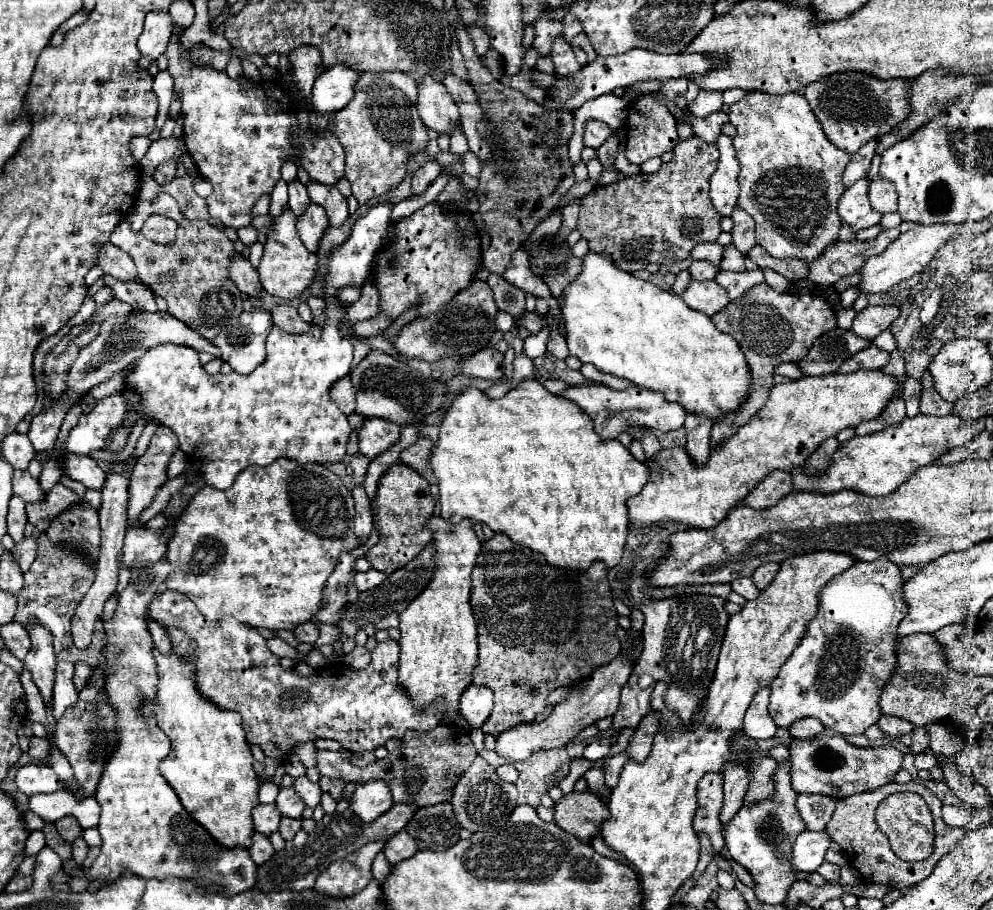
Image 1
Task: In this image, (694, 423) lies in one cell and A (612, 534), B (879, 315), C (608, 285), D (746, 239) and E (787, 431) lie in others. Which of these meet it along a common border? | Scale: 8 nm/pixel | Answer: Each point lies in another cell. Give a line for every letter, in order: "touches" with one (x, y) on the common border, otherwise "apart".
A: apart
B: apart
C: touches (702, 417)
D: apart
E: touches (693, 461)

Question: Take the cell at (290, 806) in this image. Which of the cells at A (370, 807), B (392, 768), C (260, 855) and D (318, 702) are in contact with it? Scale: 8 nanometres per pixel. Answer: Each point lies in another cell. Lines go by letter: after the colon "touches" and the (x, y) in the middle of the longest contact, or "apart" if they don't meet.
A: apart
B: apart
C: apart
D: apart

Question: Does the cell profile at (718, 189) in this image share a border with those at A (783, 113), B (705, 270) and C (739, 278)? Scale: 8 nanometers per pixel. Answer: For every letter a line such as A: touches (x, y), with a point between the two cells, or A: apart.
A: touches (738, 172)
B: apart
C: apart

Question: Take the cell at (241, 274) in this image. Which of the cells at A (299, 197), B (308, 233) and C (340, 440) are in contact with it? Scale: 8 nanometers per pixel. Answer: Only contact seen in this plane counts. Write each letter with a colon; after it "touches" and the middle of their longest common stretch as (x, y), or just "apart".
A: apart
B: apart
C: apart

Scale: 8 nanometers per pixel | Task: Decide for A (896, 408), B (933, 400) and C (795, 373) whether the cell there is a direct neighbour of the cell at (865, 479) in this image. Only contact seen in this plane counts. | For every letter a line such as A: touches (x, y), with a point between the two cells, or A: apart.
A: touches (880, 431)
B: touches (936, 415)
C: apart

